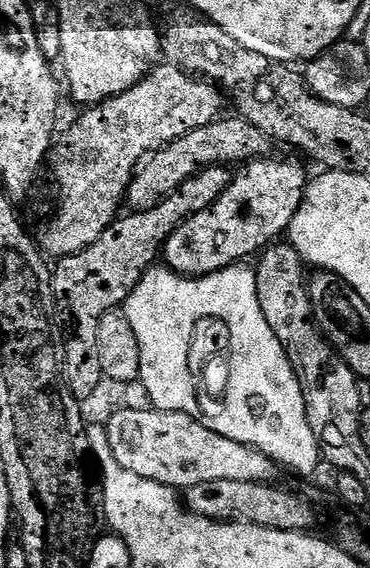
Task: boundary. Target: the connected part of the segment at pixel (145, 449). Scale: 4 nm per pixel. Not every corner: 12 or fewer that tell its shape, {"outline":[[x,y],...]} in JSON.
{"outline":[[121,408],[123,470],[178,490],[276,481],[277,461],[188,412]]}

